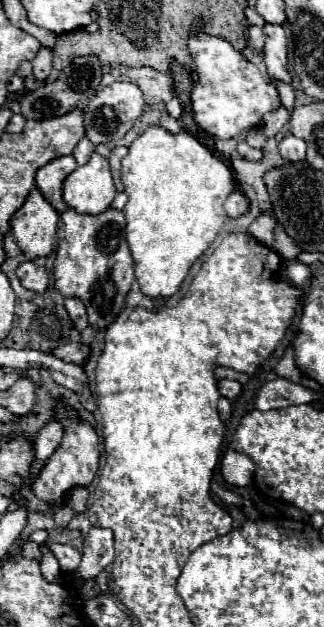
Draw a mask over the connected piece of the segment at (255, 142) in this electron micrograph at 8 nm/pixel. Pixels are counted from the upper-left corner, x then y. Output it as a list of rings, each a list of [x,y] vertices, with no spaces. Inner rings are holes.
[[[250,129],[246,135],[246,143],[254,149],[262,149],[266,143],[266,135],[262,133],[262,129]]]

